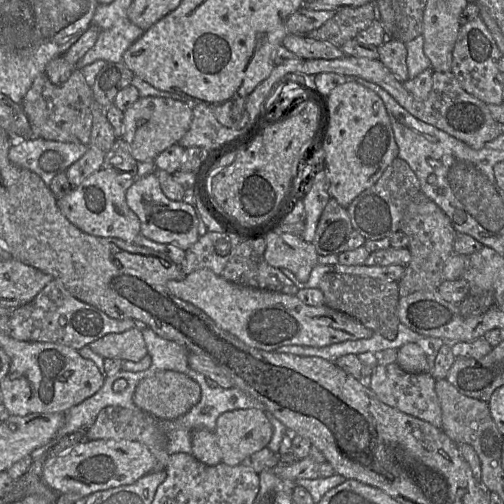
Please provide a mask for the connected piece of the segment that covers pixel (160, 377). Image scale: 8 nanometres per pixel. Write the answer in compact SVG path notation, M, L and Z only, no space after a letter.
M163 370L137 385L133 401L157 419L176 419L186 414L201 398L199 384L185 374Z

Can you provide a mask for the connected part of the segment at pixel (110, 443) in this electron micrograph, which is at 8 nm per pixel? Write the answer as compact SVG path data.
M83 440L63 454L46 461L42 479L58 494L90 494L132 484L144 475L153 472L155 457L147 446L133 440Z

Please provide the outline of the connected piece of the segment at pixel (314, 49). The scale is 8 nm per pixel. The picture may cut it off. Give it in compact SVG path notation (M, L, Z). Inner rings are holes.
M288 34L282 45L301 59L333 60L345 56L340 48L304 35Z

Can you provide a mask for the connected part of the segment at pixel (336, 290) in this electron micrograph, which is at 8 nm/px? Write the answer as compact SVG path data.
M330 272L322 277L318 289L322 291L328 307L355 318L388 340L396 338L400 323L397 314L400 298L398 282Z

